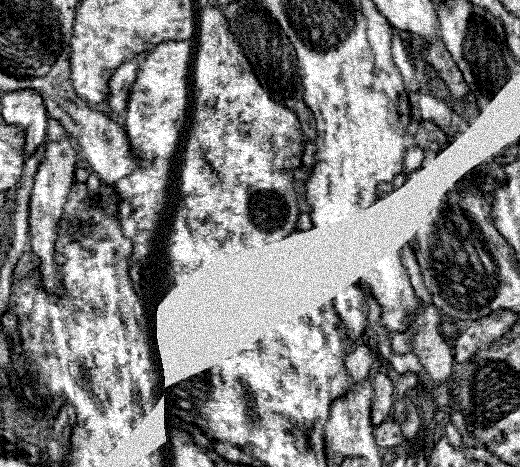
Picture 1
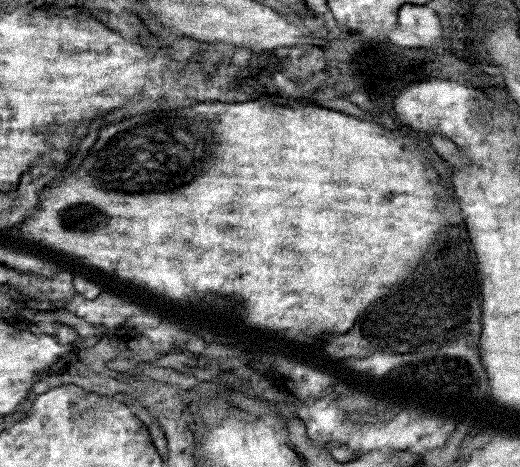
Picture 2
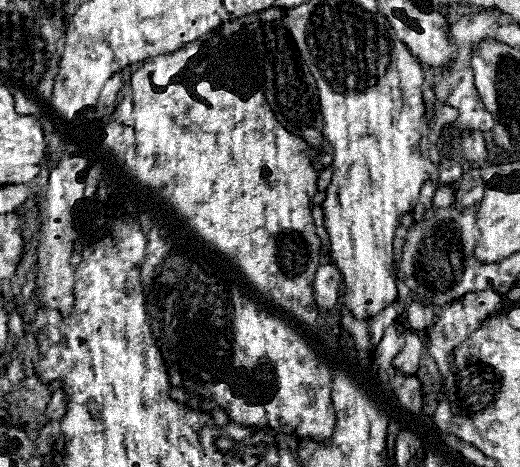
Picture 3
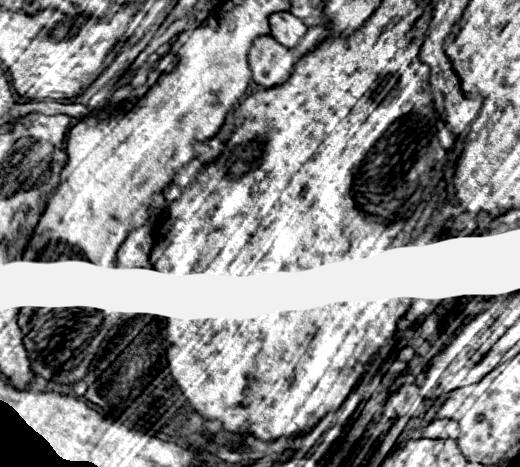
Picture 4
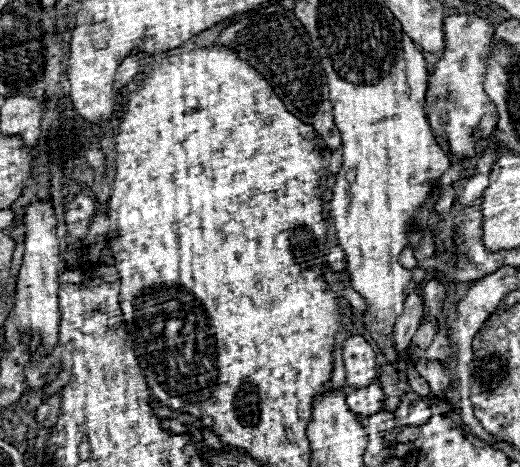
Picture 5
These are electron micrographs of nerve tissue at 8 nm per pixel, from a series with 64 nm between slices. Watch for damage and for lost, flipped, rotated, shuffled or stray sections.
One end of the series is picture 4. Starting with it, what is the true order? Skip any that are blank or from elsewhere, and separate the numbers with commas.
4, 2, 5, 3, 1

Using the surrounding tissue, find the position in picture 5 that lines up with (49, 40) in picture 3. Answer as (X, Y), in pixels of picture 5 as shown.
(56, 32)

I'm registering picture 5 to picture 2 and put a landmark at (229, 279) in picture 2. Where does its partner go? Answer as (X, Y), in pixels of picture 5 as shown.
(278, 252)

